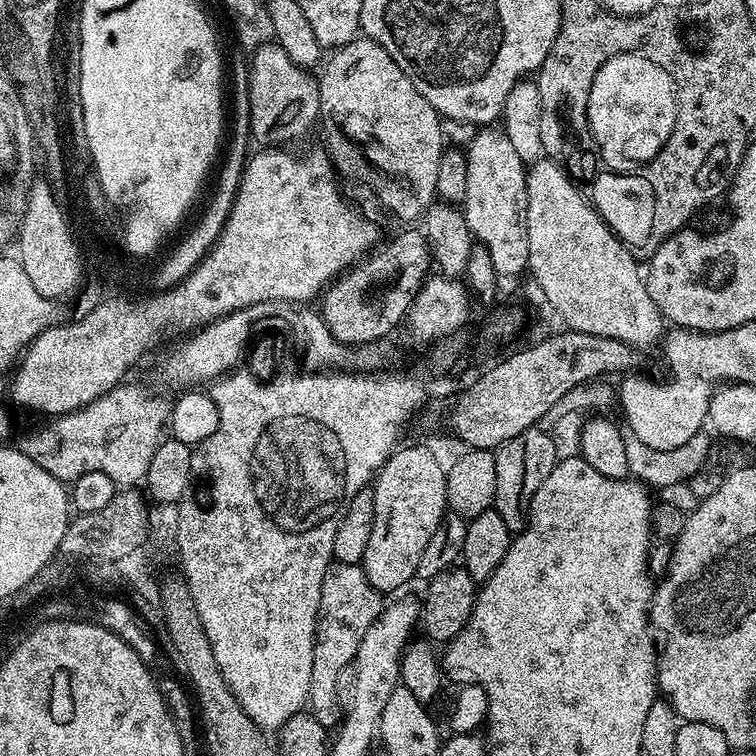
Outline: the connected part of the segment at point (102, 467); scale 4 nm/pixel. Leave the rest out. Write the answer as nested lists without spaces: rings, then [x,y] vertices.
[[[121,382],[110,389],[105,396],[98,397],[85,408],[66,412],[61,416],[51,417],[49,424],[40,424],[29,432],[24,432],[14,440],[14,447],[26,458],[34,458],[46,474],[54,474],[54,478],[65,482],[76,480],[87,472],[107,474],[119,487],[135,487],[146,477],[152,456],[162,441],[162,430],[166,428],[171,415],[171,401],[164,397],[147,392],[140,384]]]

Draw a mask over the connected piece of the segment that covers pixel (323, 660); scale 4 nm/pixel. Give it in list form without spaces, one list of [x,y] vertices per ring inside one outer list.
[[[333,562],[326,570],[326,578],[322,578],[322,598],[316,619],[314,666],[310,674],[307,702],[311,716],[326,729],[335,729],[342,719],[341,709],[336,709],[336,699],[340,696],[336,683],[343,672],[345,675],[346,669],[356,656],[362,637],[378,619],[384,606],[382,594],[374,590],[374,586],[370,586],[360,564]]]

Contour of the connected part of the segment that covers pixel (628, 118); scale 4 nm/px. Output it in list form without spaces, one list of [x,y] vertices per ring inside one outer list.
[[[618,46],[611,54],[606,54],[584,97],[584,106],[590,110],[592,118],[590,124],[600,140],[600,146],[580,154],[586,182],[593,170],[598,170],[604,162],[626,166],[635,173],[656,154],[656,144],[666,144],[672,134],[672,107],[679,97],[675,80],[666,70],[656,69],[646,50],[642,50],[642,54],[632,50],[634,47]]]

